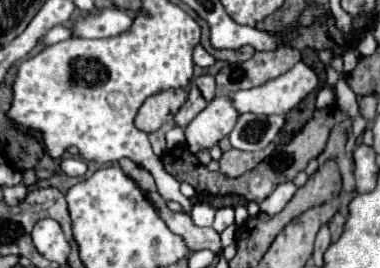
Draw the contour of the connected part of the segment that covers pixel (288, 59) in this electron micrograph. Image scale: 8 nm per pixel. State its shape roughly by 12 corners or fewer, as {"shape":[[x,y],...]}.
{"shape":[[299,49],[257,51],[225,65],[217,93],[233,95],[267,83],[301,59]]}

